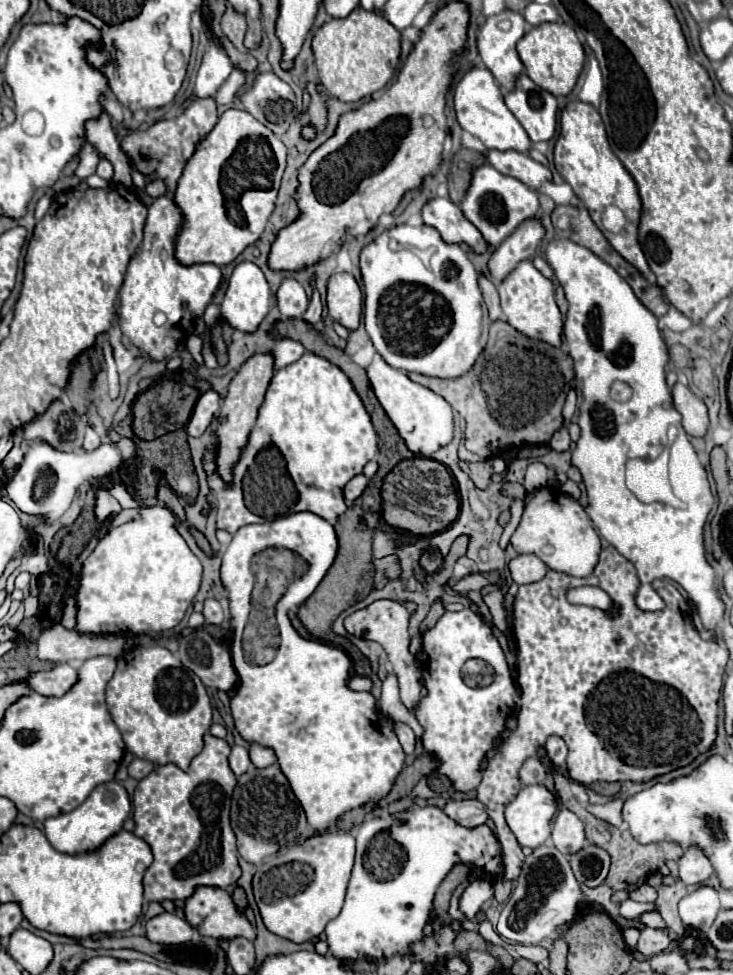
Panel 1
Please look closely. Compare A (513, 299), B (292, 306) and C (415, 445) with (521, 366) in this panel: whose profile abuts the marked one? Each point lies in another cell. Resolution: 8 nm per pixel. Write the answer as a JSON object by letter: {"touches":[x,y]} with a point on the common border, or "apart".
{"A":{"touches":[532,337]},"B":"apart","C":{"touches":[432,391]}}

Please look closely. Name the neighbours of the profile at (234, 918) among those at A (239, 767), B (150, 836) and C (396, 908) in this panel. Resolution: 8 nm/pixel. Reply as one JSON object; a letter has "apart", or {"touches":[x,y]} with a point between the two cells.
{"A":"apart","B":{"touches":[206,886]},"C":"apart"}

